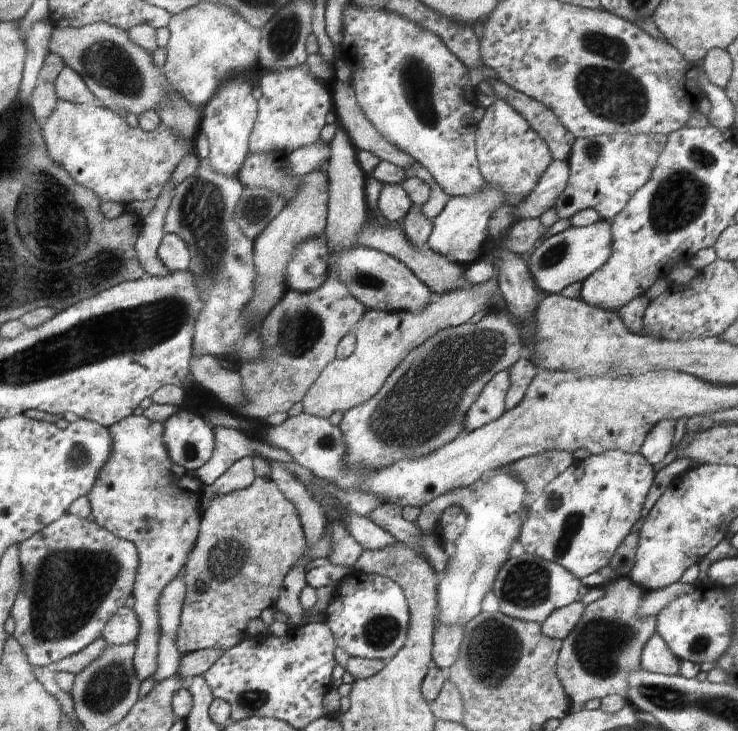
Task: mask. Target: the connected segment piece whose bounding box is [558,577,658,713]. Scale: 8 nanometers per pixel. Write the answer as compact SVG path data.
M617 577L612 579L604 587L604 596L600 600L588 603L583 618L578 626L566 639L563 639L562 650L559 652L558 675L567 691L567 699L570 701L570 710L580 712L584 709L585 702L592 698L601 700L608 695L618 695L627 699L630 690L630 676L642 667L643 650L651 636L656 633L658 621L656 616L644 618L639 615L640 606L644 602L646 591L640 588L629 577Z

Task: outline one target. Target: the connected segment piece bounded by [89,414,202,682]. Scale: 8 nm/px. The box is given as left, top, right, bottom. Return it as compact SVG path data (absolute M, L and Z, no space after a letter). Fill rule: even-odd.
M144 415L126 416L109 428L114 438L113 455L104 464L97 483L90 492L92 516L94 522L103 526L108 532L117 537L132 541L139 550L138 582L135 584L135 604L133 609L139 616L139 638L135 642L134 670L138 680L143 682L156 672L156 656L158 656L158 638L160 638L160 624L158 624L158 598L168 582L172 582L180 570L184 568L188 555L195 547L199 538L200 496L202 496L202 481L196 471L182 468L171 459L164 444L164 423L148 420Z

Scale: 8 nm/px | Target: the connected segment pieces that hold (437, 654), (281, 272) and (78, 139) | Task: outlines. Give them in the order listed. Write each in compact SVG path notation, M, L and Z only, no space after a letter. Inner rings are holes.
M435 620L434 666L446 671L459 659L460 644L463 643L463 626L444 626Z
M326 166L299 179L302 184L300 184L296 196L288 200L280 214L262 230L260 236L254 241L255 268L259 276L255 280L255 298L248 304L247 312L248 320L252 320L254 324L258 320L263 320L286 293L286 270L296 248L307 243L308 240L318 238L326 231L330 200L329 177Z
M65 100L56 103L55 111L42 129L52 160L105 201L120 202L126 207L130 203L158 199L176 167L193 153L188 152L190 140L198 140L197 135L182 140L176 132L162 126L162 122L148 132L140 126L129 125L112 109Z

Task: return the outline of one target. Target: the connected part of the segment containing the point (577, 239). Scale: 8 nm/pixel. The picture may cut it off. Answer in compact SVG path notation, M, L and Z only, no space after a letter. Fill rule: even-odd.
M601 218L598 223L585 227L570 227L544 240L527 259L536 288L545 295L560 294L572 283L583 283L603 267L614 251L614 233L611 220Z

